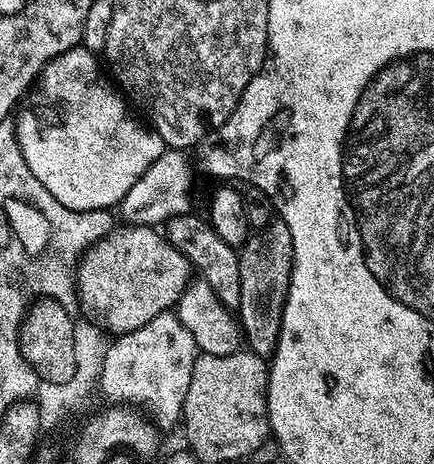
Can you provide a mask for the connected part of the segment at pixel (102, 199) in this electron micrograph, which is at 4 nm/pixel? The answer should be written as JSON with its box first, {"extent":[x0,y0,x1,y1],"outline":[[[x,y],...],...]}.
{"extent":[16,45,167,211],"outline":[[[84,45],[52,59],[41,71],[36,90],[20,108],[21,117],[16,126],[27,169],[35,173],[43,189],[59,205],[67,205],[72,211],[116,208],[127,189],[167,150],[163,137],[132,115],[134,112],[111,86],[97,59]]]}

